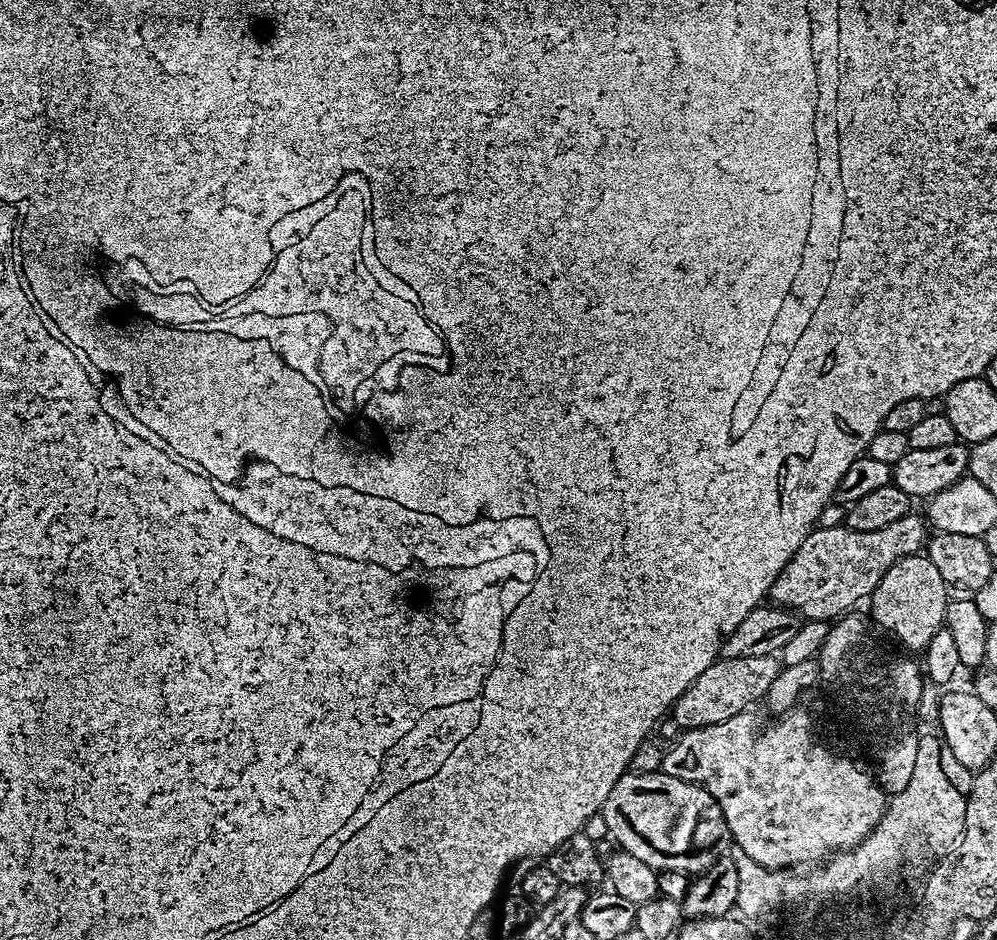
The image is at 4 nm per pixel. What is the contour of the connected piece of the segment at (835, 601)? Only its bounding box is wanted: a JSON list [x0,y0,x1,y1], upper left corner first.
[770,514,926,621]

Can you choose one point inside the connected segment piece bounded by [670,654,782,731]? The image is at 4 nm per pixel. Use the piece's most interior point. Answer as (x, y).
(729, 686)

